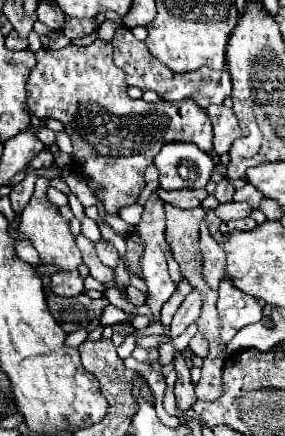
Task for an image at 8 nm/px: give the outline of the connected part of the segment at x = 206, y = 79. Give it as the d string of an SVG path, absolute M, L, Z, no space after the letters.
M120 27L112 39L114 45L114 63L126 73L126 83L130 87L138 87L142 91L146 89L154 89L162 99L168 101L180 101L180 99L194 99L198 107L206 109L210 103L220 105L226 97L230 97L232 93L232 83L230 83L230 75L228 71L212 71L208 67L190 71L190 73L174 73L168 67L164 67L158 59L154 59L154 55L148 51L144 41L138 41L130 29Z

